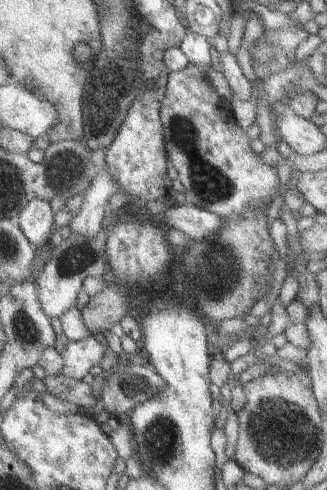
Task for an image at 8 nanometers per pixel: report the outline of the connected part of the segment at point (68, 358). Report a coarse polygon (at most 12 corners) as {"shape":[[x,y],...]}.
{"shape":[[98,336],[67,341],[59,352],[61,374],[79,380],[105,364]]}

